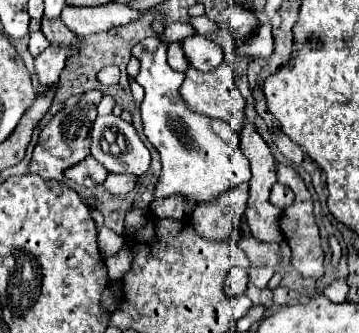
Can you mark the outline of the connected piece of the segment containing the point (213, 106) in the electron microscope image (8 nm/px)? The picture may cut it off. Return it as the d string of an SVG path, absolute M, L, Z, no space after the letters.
M222 63L220 67L216 67L210 73L200 73L200 71L196 71L196 69L189 65L188 69L184 71L184 75L186 75L186 79L184 79L184 85L180 87L180 93L182 93L182 97L188 103L194 103L194 111L198 111L200 115L206 115L206 117L222 119L222 121L228 123L232 119L230 91L236 87L234 85L234 71L232 71L232 67Z

